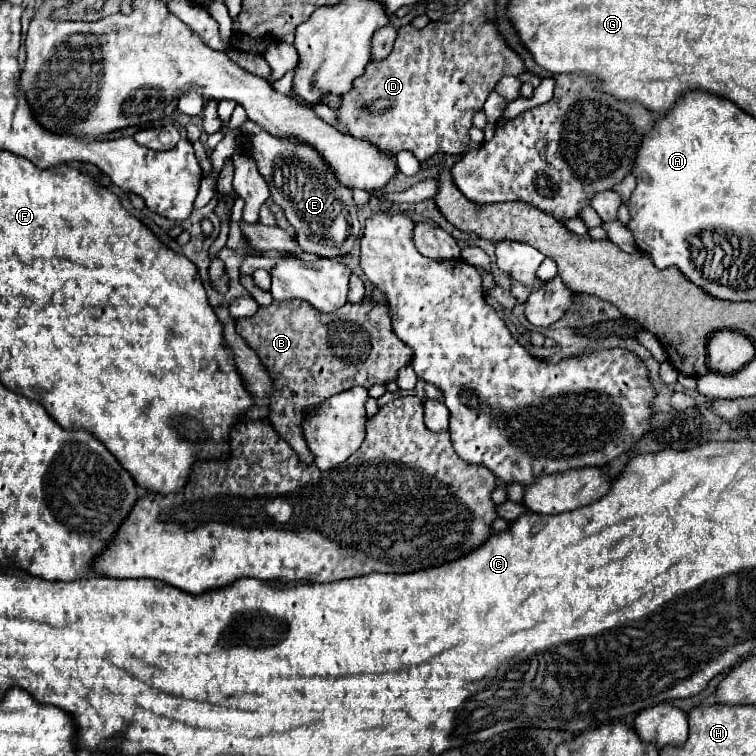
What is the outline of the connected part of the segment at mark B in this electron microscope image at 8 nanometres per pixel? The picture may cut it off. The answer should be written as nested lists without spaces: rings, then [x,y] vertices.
[[[363,298],[357,304],[347,302],[333,314],[321,314],[303,300],[273,300],[253,316],[235,320],[235,330],[257,352],[273,380],[269,422],[307,464],[313,464],[313,454],[305,448],[301,420],[309,408],[353,386],[389,384],[397,378],[399,368],[413,360],[413,350],[393,334],[389,304],[373,302],[371,298]]]

